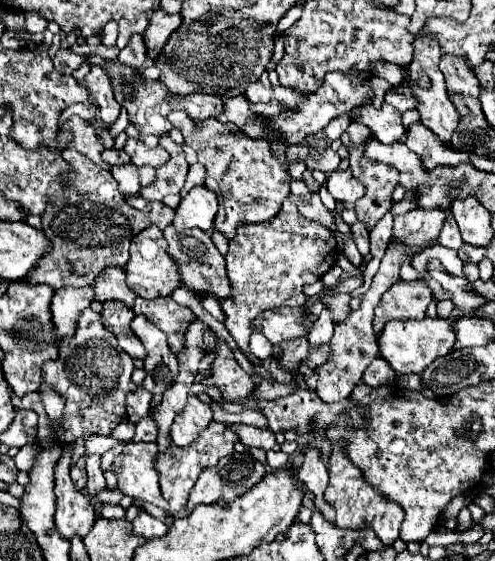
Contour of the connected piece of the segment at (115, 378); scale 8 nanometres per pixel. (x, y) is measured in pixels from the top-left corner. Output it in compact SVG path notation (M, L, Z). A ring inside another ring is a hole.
M86 308L76 324L76 332L70 338L64 338L60 342L60 358L56 362L46 362L46 366L42 368L42 376L46 384L54 384L56 392L60 396L64 396L66 406L64 406L64 438L58 438L60 444L68 444L74 442L77 438L88 438L92 434L98 436L110 436L110 432L124 420L128 420L126 414L126 396L128 392L134 392L138 386L132 382L132 372L134 372L134 364L132 358L118 346L116 338L112 332L108 332L102 322L100 322L100 314L96 314L92 308Z

